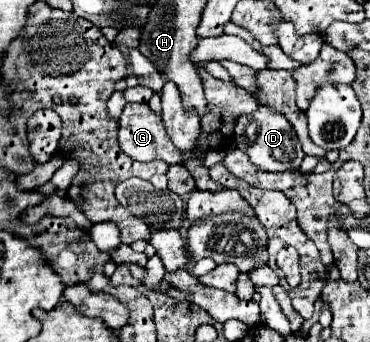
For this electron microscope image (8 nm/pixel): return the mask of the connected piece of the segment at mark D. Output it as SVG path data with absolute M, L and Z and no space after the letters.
M262 105L262 109L258 109L258 113L238 117L234 137L238 141L238 149L246 151L250 155L250 161L264 171L276 171L276 173L292 171L292 169L300 167L300 163L304 159L304 151L300 147L300 141L294 133L294 127L290 125L290 121L286 121L286 117L282 117L282 113L274 113L274 109L270 109L266 105Z

